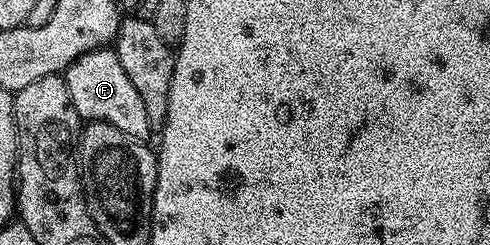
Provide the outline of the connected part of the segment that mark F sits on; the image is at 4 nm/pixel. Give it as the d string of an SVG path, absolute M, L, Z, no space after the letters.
M113 47L97 48L88 54L80 54L76 62L66 67L64 73L68 86L68 98L72 98L72 106L79 118L95 124L116 126L133 140L149 141L152 125L148 122L148 113L144 111L144 102L140 98L136 86L124 74L124 66L120 66L120 58Z

